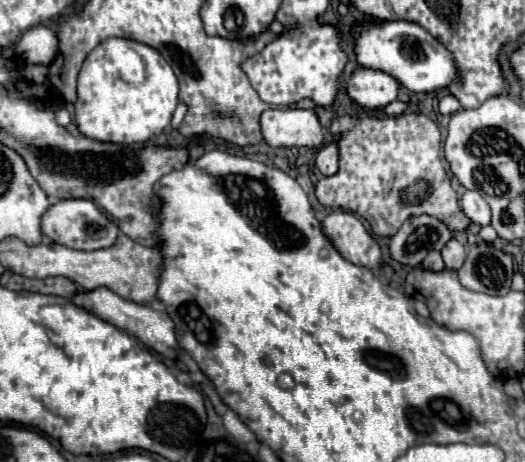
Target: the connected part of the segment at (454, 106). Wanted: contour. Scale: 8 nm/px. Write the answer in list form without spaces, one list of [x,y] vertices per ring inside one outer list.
[[[446,94],[446,96],[440,100],[440,114],[454,114],[454,112],[458,112],[458,110],[460,110],[460,102],[458,102],[454,96]]]

